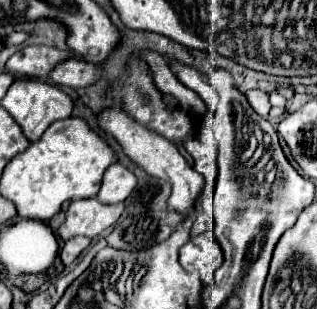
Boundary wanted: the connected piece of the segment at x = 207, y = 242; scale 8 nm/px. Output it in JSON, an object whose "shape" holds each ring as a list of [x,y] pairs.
{"shape":[[[212,231],[192,237],[180,249],[180,265],[190,275],[198,277],[204,286],[214,283],[214,273],[222,261],[222,249]]]}

